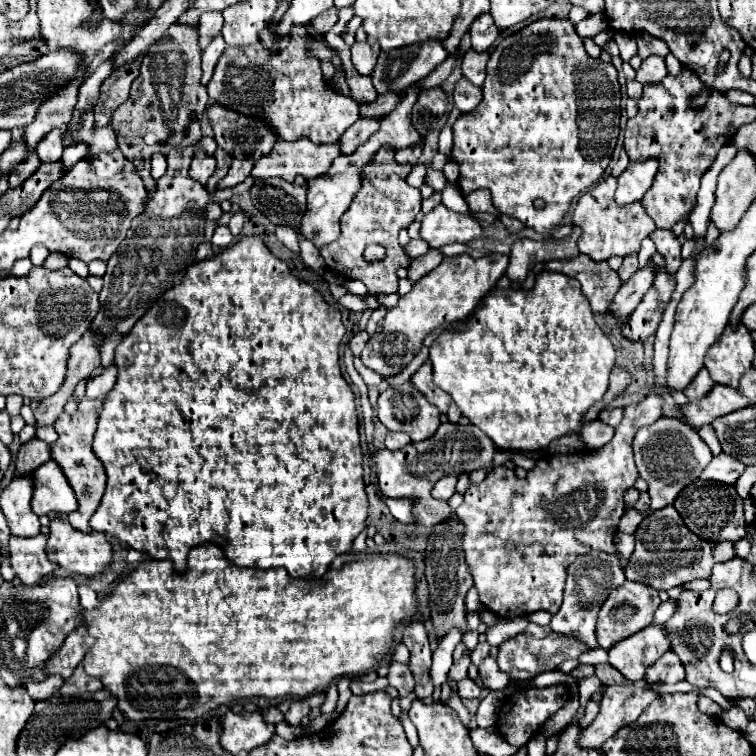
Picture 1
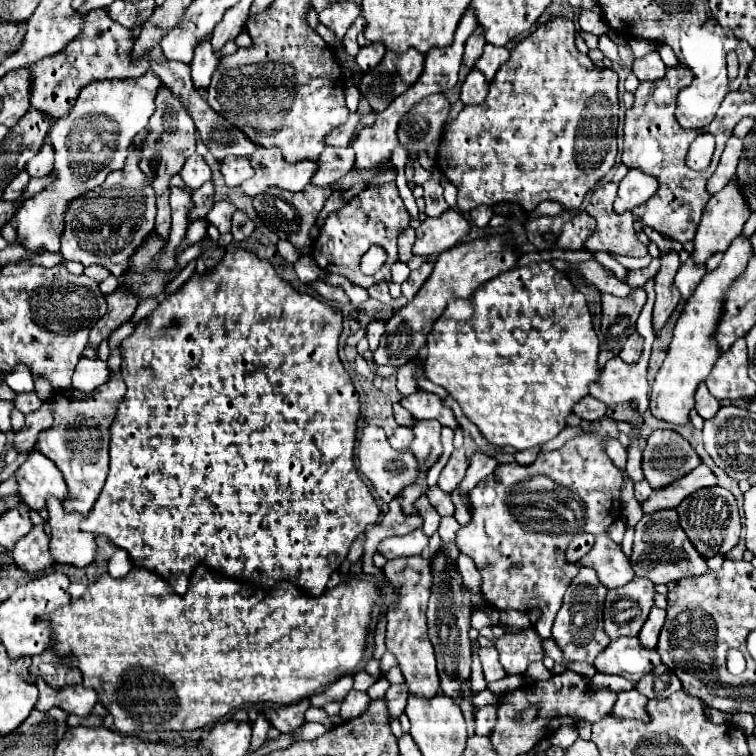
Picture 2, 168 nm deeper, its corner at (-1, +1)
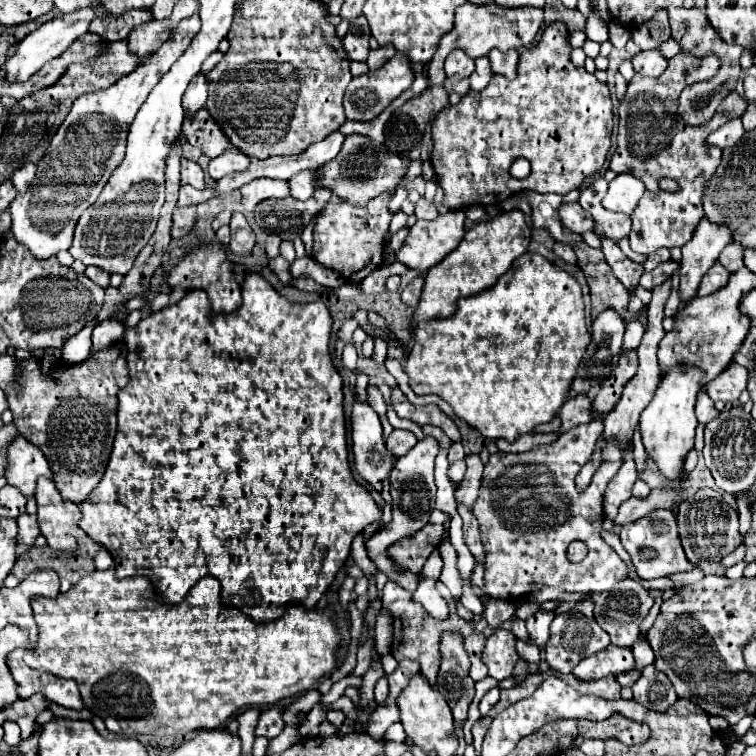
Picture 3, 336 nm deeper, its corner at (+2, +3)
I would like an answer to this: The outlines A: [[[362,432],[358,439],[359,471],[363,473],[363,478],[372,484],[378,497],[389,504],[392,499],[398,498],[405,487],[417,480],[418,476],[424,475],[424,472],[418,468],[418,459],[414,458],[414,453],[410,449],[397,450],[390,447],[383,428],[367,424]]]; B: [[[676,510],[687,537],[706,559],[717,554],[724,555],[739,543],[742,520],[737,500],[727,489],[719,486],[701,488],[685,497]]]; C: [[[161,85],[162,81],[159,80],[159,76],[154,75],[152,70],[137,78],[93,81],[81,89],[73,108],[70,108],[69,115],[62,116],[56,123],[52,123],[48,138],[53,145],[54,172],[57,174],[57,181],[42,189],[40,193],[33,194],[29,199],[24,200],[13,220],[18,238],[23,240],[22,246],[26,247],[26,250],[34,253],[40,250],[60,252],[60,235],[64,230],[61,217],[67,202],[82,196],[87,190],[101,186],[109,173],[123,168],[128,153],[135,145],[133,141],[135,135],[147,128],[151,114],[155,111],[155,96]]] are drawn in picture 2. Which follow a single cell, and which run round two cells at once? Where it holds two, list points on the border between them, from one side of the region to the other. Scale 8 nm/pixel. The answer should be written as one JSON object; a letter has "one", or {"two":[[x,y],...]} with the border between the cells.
{"A":"one","B":"one","C":"one"}

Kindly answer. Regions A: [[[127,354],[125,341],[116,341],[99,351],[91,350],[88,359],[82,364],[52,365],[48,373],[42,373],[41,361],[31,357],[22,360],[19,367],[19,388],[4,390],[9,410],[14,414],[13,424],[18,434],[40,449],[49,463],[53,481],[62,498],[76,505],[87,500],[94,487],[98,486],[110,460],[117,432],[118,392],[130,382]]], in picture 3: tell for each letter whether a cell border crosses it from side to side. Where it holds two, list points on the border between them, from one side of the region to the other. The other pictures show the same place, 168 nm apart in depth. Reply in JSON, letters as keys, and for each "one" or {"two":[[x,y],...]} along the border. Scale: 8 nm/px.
{"A":"one"}

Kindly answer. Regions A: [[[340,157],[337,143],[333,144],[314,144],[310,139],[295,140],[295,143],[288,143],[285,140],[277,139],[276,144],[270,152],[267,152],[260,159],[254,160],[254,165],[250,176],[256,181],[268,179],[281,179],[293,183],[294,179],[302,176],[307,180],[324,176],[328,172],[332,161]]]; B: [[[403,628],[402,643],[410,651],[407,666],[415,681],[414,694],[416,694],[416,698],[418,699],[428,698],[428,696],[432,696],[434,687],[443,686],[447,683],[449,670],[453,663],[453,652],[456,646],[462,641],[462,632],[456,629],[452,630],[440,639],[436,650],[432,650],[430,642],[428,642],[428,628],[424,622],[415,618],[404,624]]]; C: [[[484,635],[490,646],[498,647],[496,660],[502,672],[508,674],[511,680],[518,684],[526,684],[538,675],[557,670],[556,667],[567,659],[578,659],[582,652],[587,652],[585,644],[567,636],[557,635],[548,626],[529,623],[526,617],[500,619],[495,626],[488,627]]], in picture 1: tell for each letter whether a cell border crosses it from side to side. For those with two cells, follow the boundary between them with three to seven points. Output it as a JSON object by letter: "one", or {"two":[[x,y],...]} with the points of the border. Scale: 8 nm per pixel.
{"A":"one","B":{"two":[[433,650],[430,679],[435,686]]},"C":{"two":[[528,622],[521,631],[505,639],[497,646]]}}

